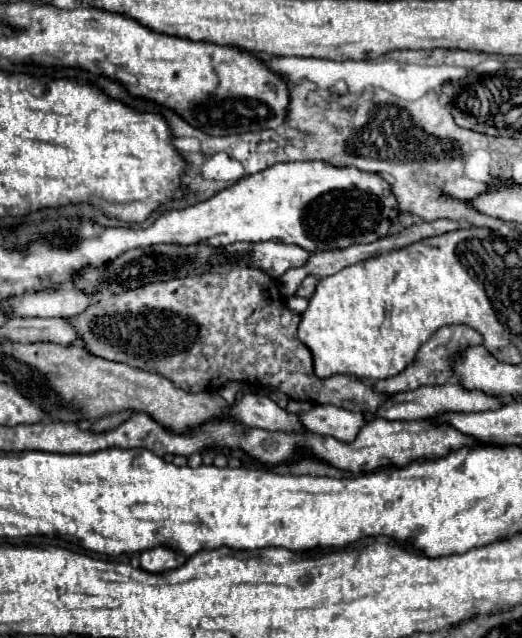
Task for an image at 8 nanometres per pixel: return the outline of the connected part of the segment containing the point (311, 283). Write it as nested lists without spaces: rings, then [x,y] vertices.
[[[307,276],[307,278],[301,282],[301,286],[299,286],[299,290],[297,290],[297,296],[311,298],[311,296],[315,294],[315,288],[317,288],[317,284],[319,284],[319,280],[317,280],[315,276]]]

